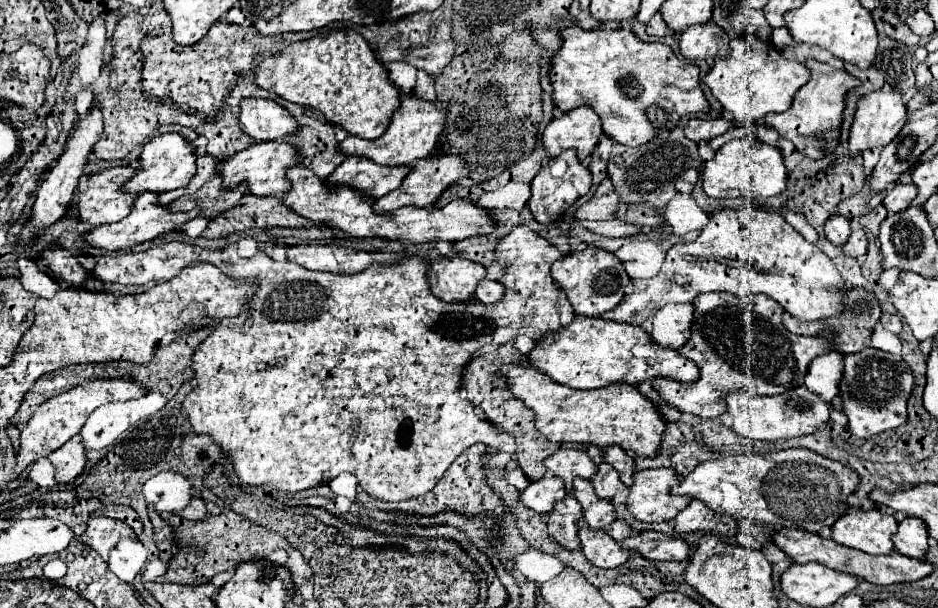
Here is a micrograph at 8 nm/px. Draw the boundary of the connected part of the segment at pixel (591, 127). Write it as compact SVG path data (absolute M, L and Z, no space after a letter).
M580 106L572 112L566 112L562 118L554 118L544 130L542 144L550 158L556 158L568 148L574 148L578 160L590 156L602 136L602 124L598 114L590 106Z

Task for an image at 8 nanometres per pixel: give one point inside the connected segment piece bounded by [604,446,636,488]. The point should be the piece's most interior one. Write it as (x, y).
(620, 459)

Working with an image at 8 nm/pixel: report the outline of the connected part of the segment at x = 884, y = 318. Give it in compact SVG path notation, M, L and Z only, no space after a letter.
M882 314L882 316L880 316L880 324L882 324L886 330L894 332L894 334L898 334L900 328L902 328L902 322L900 322L900 316L898 316L898 314Z

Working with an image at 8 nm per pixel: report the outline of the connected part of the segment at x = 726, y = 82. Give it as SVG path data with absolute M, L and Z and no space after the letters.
M744 36L730 42L730 56L712 62L712 70L704 82L718 98L726 112L734 114L734 120L742 126L750 126L772 112L786 112L792 104L794 94L808 82L810 70L796 60L782 58L780 50L772 44L762 42L756 36Z

